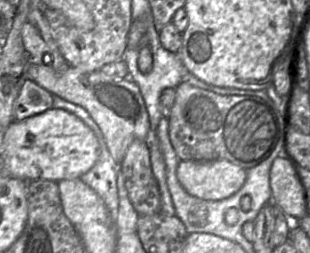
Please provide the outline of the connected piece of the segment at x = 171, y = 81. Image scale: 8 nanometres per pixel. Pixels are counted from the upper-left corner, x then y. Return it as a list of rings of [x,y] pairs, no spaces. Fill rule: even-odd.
[[[160,40],[159,45],[148,47],[153,54],[153,67],[148,74],[143,74],[139,70],[139,47],[126,48],[123,59],[128,66],[131,80],[140,88],[149,115],[150,129],[156,131],[163,117],[160,105],[163,90],[176,88],[188,71],[178,54],[166,50]]]

